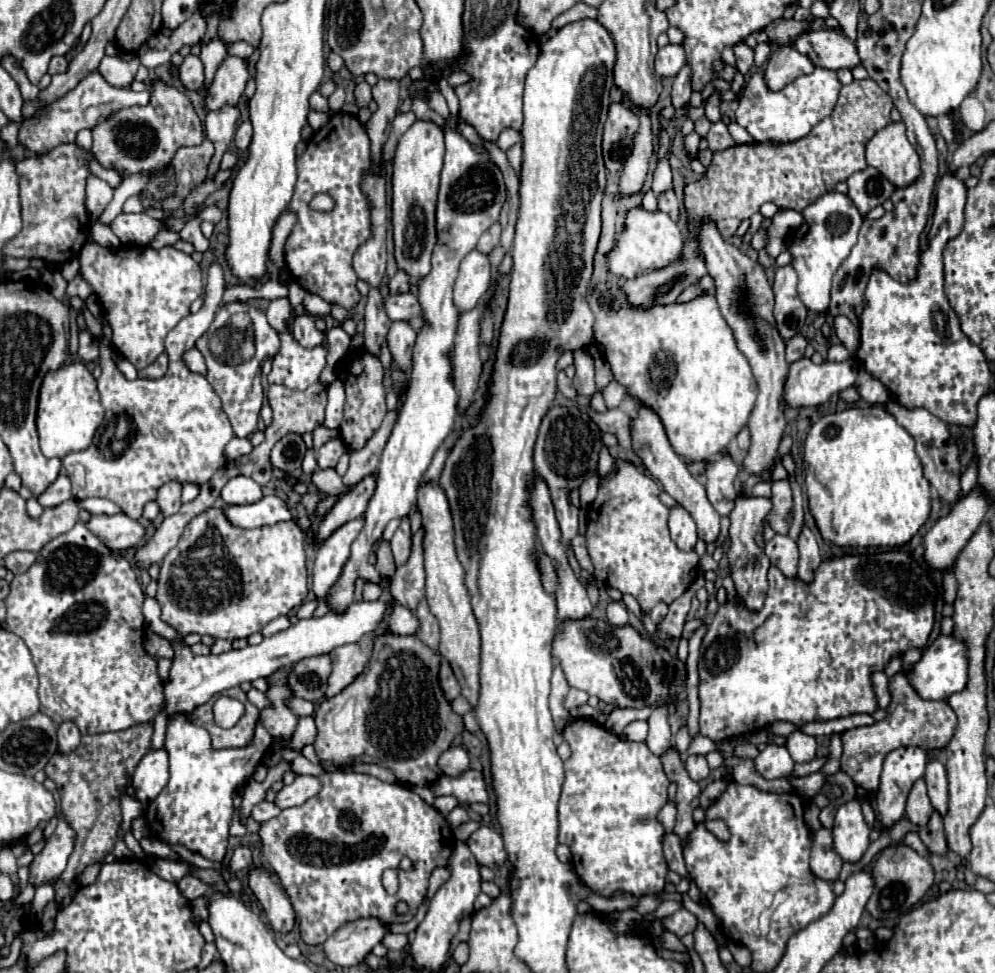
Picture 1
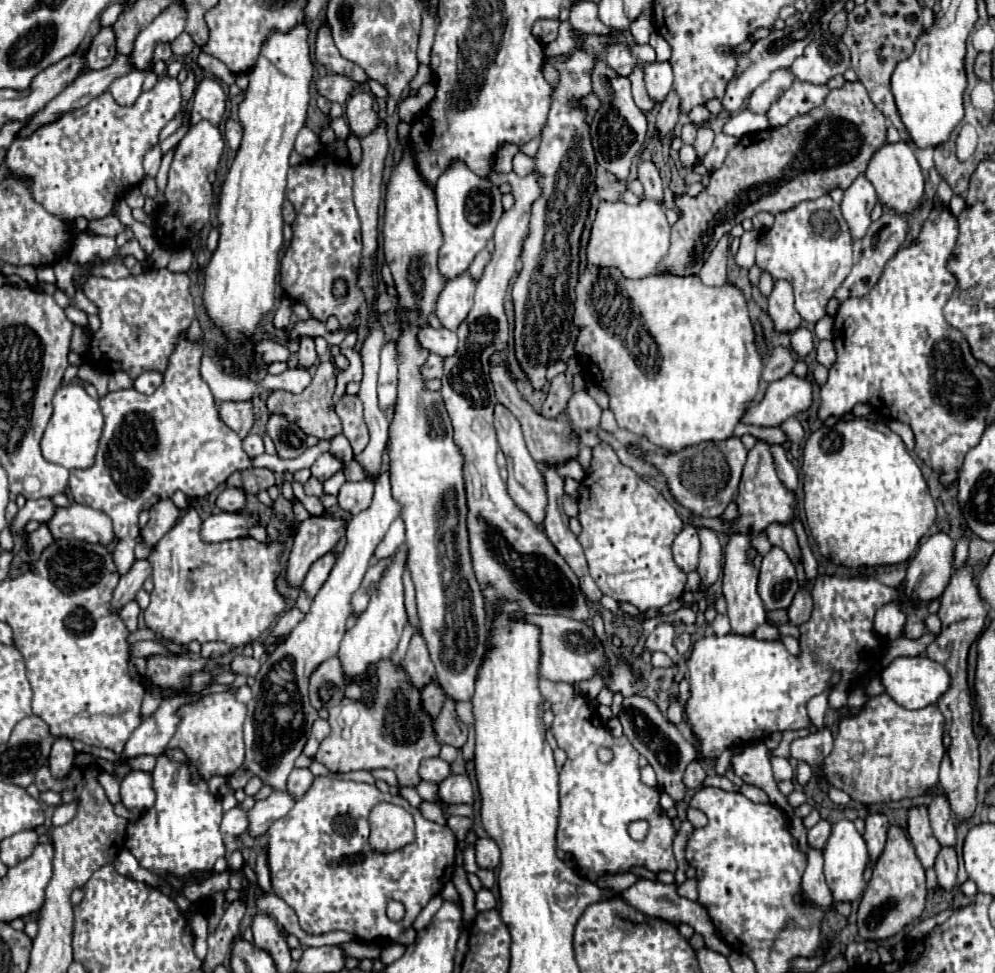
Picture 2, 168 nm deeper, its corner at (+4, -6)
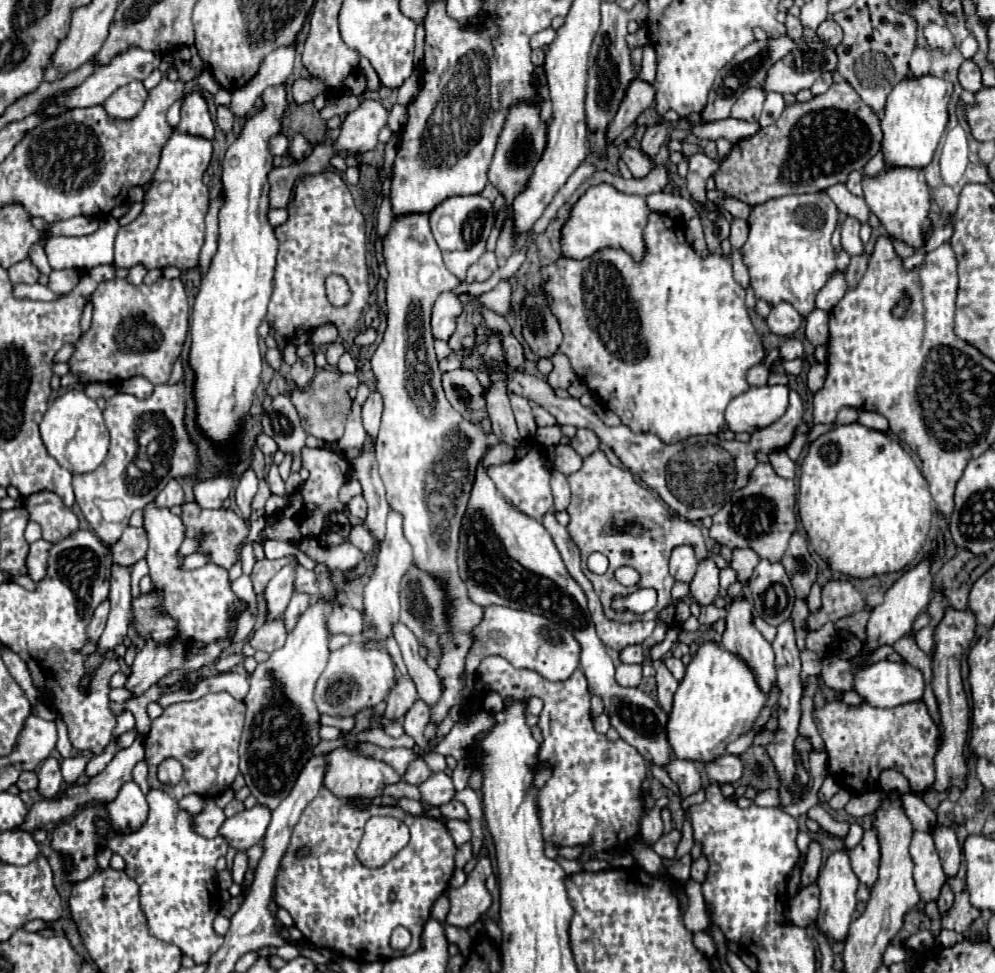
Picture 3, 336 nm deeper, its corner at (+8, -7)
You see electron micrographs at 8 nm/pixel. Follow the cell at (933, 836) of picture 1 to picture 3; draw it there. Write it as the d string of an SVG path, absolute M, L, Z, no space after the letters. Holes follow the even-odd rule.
M945 882L943 888L941 888L941 894L939 894L939 898L937 898L937 904L939 904L941 914L945 914L945 912L951 908L951 904L953 904L953 890L949 888L947 882Z

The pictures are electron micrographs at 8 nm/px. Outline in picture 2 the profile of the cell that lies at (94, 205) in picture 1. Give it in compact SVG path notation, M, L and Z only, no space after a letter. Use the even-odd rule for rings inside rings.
M169 75L161 77L151 91L145 91L135 101L135 107L117 105L113 95L105 91L79 111L69 111L59 121L39 127L31 137L15 139L3 161L7 177L29 181L33 199L41 203L51 215L63 221L73 221L77 217L101 219L105 215L111 215L113 203L125 197L127 189L133 189L143 181L145 177L143 157L151 147L159 143L161 129L175 117L179 107L181 107L181 85L177 79Z

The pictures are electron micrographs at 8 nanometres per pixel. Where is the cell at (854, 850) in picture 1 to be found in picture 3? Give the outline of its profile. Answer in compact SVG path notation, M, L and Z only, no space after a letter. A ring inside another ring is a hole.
M837 850L827 858L825 866L819 872L817 886L821 888L821 908L819 908L819 916L817 916L815 924L827 938L843 940L847 936L847 930L851 924L851 914L855 912L855 904L857 904L855 894L857 894L857 886L859 886L859 880L851 868L847 850Z

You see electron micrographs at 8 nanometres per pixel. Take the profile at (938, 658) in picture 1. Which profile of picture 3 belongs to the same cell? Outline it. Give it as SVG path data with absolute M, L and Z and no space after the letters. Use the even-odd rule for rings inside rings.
M881 660L855 674L855 692L877 708L919 702L925 692L923 674L907 662Z

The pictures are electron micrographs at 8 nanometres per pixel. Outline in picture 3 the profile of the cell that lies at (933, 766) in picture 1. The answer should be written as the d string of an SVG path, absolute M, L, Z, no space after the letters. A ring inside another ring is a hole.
M937 824L931 834L935 840L935 848L939 852L939 858L943 862L943 870L949 878L953 878L957 874L959 862L961 862L961 846L957 842L955 830L947 828L943 824Z

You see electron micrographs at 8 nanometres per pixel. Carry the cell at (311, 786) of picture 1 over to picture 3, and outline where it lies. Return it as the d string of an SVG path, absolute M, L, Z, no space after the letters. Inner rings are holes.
M257 804L253 808L243 810L241 814L235 814L233 818L227 818L219 834L229 840L229 846L237 850L247 850L263 840L269 822L271 810L263 804Z

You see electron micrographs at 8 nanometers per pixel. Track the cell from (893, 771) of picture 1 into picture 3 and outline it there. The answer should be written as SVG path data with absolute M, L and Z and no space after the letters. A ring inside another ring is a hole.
M873 828L865 830L863 840L853 850L849 850L849 856L851 856L851 866L853 866L859 882L863 882L871 888L877 880L877 866L879 866L877 832Z

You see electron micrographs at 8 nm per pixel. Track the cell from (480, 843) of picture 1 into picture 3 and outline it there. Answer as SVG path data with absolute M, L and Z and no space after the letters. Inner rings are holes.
M483 854L479 856L473 872L467 876L465 886L447 889L449 914L445 924L467 930L481 918L481 914L487 912L487 908L491 906L491 894L485 888L485 878L491 872L491 860L487 854Z

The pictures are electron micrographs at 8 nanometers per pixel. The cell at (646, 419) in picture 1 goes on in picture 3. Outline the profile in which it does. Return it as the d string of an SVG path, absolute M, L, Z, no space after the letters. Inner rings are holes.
M707 556L699 562L699 568L695 572L695 578L691 582L691 596L697 604L707 606L715 600L719 590L719 568L717 564Z

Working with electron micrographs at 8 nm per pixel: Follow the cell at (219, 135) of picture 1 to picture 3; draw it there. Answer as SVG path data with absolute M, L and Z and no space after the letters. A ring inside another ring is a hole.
M173 130L161 152L161 162L151 190L145 196L143 212L137 220L123 226L115 238L113 266L131 268L143 264L149 270L165 266L191 270L197 266L205 240L205 214L209 210L209 190L203 184L203 174L211 162L211 152L211 140Z

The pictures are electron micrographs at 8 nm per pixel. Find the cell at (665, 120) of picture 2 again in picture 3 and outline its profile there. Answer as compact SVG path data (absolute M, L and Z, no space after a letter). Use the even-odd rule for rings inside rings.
M663 122L661 124L653 124L653 126L647 128L647 132L645 132L643 140L641 140L641 150L649 158L653 158L665 142L667 142L667 128L665 128L665 124Z

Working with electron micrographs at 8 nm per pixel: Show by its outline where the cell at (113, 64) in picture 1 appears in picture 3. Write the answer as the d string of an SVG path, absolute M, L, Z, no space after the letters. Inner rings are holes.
M133 80L131 84L119 88L113 92L105 102L103 108L113 118L133 118L143 108L143 102L147 98L147 90L143 88L143 82Z

